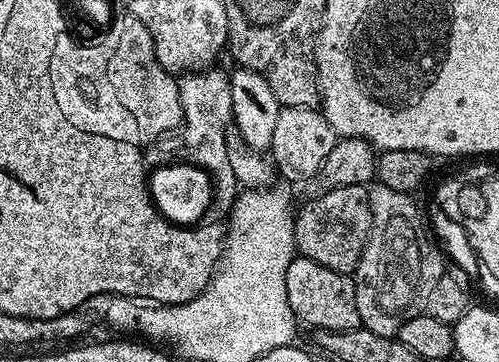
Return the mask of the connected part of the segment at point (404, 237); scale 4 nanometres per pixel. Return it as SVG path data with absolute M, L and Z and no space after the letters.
M373 185L368 188L369 204L373 214L373 224L369 230L371 241L365 244L361 260L352 276L353 291L355 292L355 305L357 315L361 318L361 327L371 333L379 333L390 337L396 333L405 320L415 314L414 308L409 308L413 302L420 300L432 287L433 282L447 270L447 263L425 224L425 215L417 208L412 194L397 192L384 185Z

